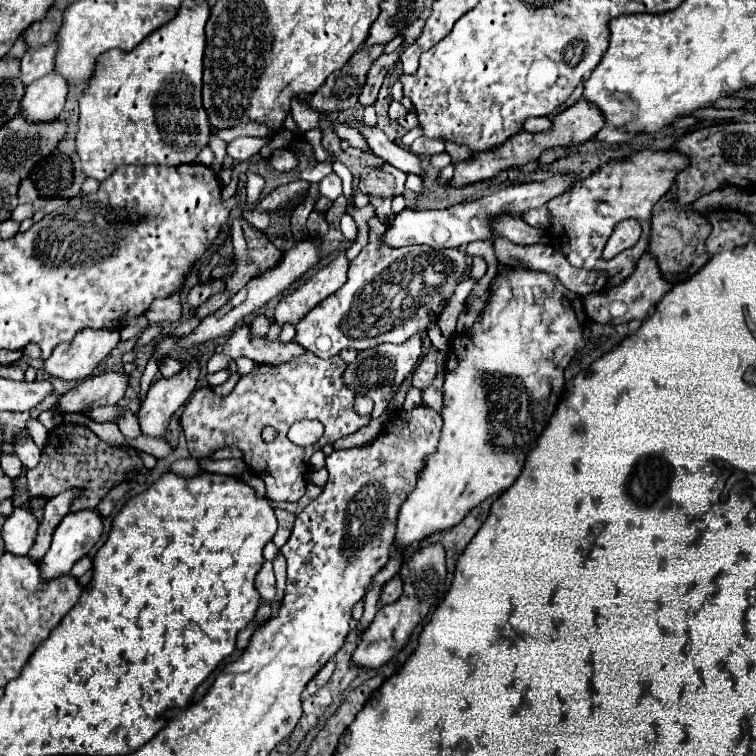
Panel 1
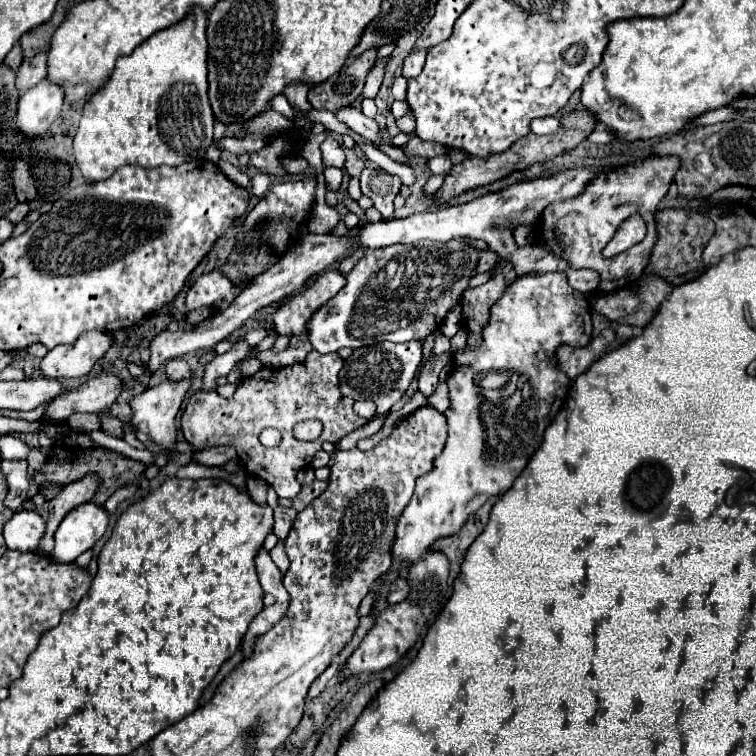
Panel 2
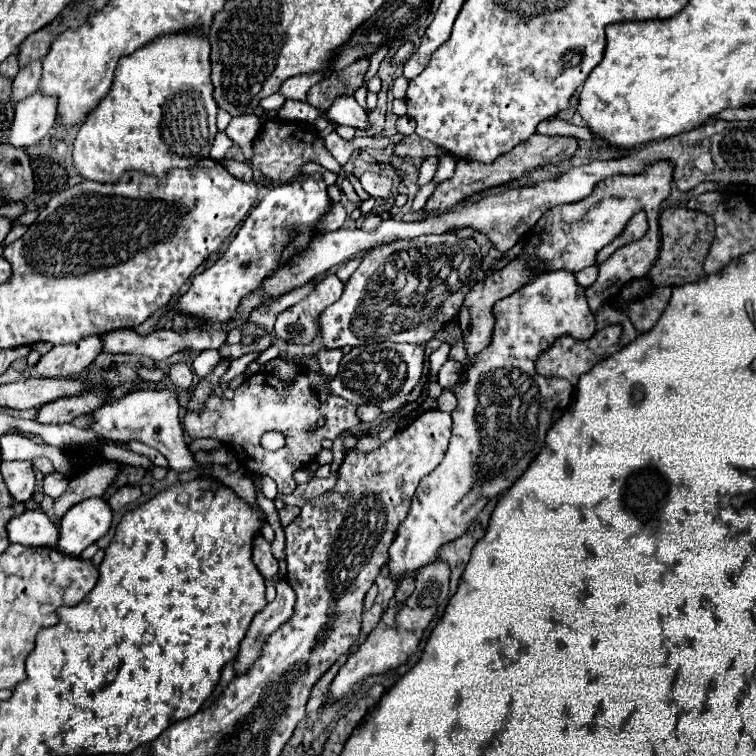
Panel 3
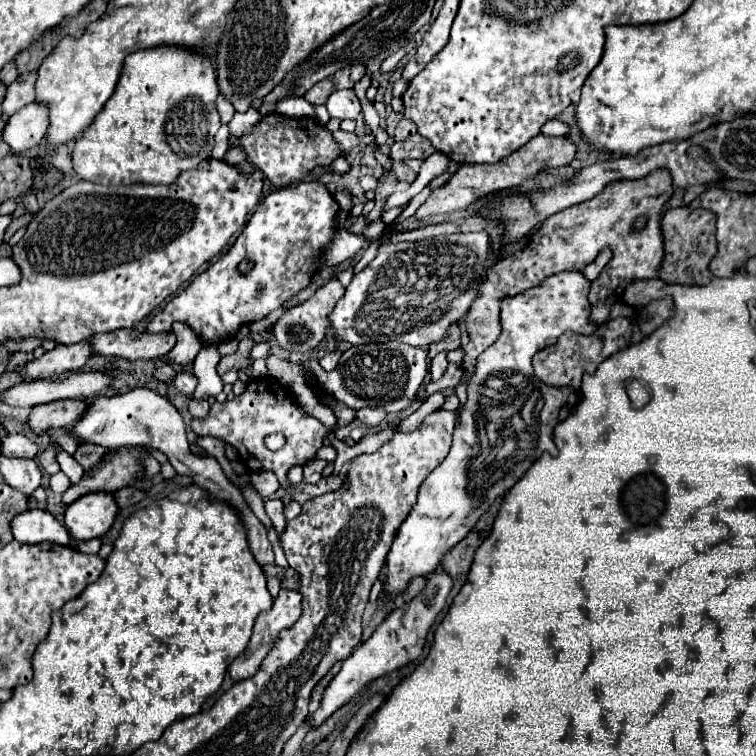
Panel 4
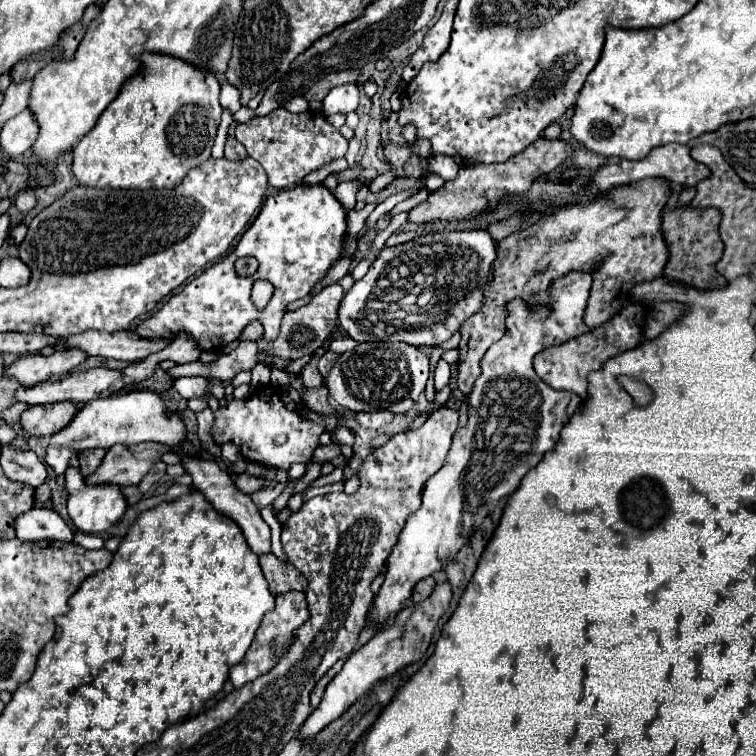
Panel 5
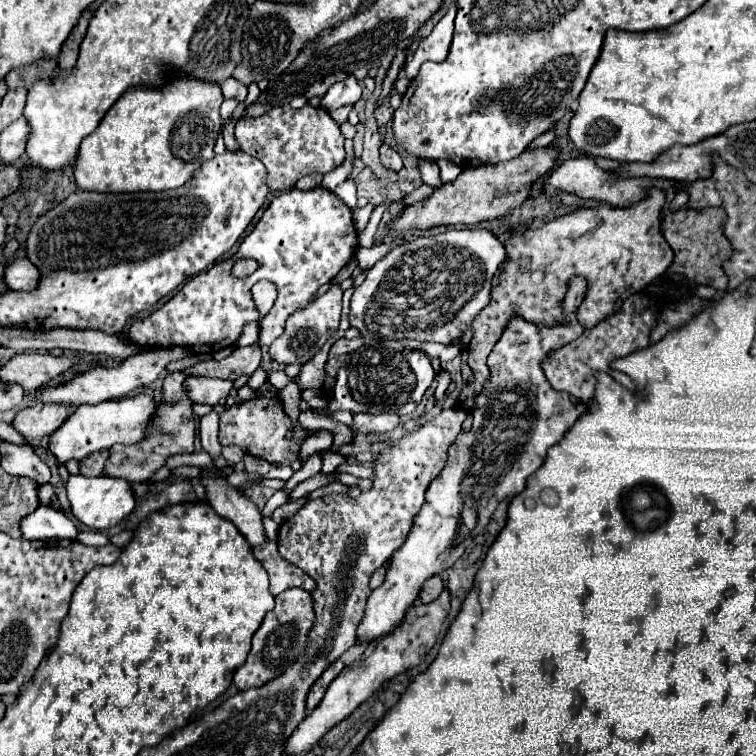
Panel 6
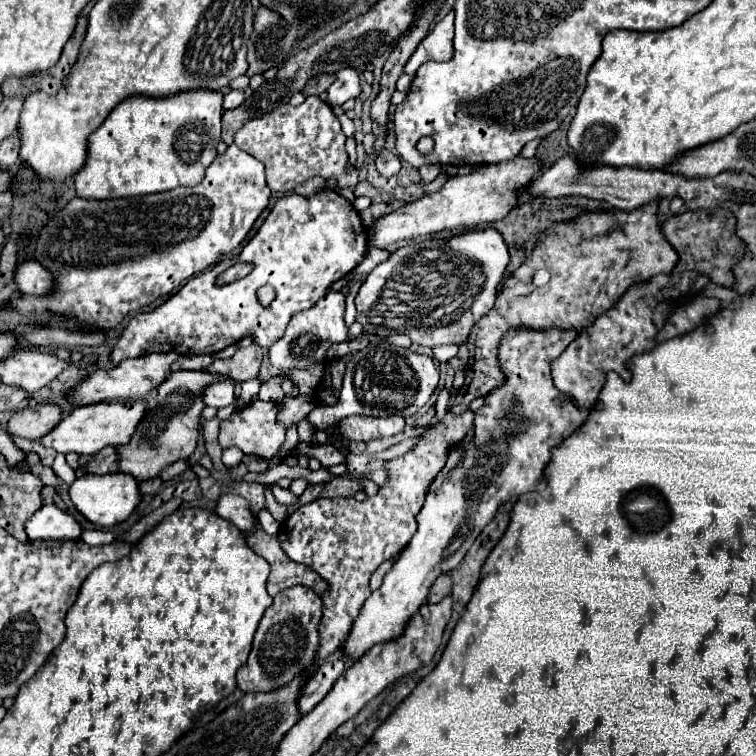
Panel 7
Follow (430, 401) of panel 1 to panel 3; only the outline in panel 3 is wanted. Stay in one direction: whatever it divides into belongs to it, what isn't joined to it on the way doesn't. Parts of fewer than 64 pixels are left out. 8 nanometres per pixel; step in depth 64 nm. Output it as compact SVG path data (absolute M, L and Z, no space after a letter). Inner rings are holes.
M444 388L442 394L436 398L436 402L438 402L438 408L440 408L442 412L450 412L452 408L456 408L456 396L452 394L450 388Z

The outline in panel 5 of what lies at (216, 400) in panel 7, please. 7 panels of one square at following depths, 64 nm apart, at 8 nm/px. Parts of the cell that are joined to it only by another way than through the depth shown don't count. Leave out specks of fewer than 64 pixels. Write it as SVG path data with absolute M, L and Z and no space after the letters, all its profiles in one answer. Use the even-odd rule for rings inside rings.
M190 376L190 378L178 378L174 382L174 388L180 392L182 398L190 400L190 398L198 398L204 396L206 392L206 380L202 376Z

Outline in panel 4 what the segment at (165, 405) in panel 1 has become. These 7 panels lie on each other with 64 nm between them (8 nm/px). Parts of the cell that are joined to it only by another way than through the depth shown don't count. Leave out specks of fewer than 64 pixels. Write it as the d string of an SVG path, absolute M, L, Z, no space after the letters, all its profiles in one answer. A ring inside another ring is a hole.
M134 388L134 390L120 394L120 396L94 398L90 402L86 414L76 422L76 426L72 430L74 430L74 434L78 434L82 438L82 442L100 444L104 448L146 446L146 448L154 448L154 450L164 452L168 456L168 462L174 466L176 474L190 474L198 486L202 486L214 498L226 500L228 504L232 504L242 514L246 530L248 530L250 550L252 550L256 562L258 562L258 556L274 556L266 528L252 514L252 510L248 508L240 490L224 476L220 464L212 456L210 458L198 458L196 454L190 452L190 448L188 448L190 444L186 440L186 428L184 428L182 416L166 396L160 396L148 388ZM140 440L142 440L142 444L140 444Z

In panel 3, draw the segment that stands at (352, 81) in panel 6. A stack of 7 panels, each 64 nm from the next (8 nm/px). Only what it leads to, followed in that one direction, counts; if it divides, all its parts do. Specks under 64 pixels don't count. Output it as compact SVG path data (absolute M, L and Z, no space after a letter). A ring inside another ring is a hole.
M340 96L340 100L334 100L334 104L326 112L326 116L338 124L346 124L346 126L352 126L356 130L372 128L372 122L368 120L366 110L354 98Z

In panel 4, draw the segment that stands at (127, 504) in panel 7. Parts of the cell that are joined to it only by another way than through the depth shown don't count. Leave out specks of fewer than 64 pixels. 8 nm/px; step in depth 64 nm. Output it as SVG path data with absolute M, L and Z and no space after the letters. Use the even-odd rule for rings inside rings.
M56 450L56 460L58 460L58 464L60 464L60 470L70 478L72 484L74 484L76 480L80 480L82 468L80 468L80 464L78 464L70 454L66 454L64 450ZM106 492L82 496L78 502L70 504L64 512L64 526L70 534L70 544L76 546L78 542L104 536L110 530L116 512L118 506L114 496Z

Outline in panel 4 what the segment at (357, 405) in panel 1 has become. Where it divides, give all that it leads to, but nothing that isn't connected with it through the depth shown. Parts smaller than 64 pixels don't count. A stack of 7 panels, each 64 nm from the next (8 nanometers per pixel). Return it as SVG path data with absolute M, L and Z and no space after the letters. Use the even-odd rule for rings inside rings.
M360 408L356 412L356 418L362 424L366 424L366 426L372 428L372 426L378 426L378 424L382 424L386 420L386 412L382 408Z

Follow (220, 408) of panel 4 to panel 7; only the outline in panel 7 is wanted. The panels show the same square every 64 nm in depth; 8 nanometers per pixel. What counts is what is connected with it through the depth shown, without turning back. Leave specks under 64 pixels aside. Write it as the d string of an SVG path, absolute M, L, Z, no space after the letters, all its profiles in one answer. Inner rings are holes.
M254 400L248 406L236 408L226 420L220 422L220 436L218 436L220 446L222 448L238 446L244 454L254 454L254 456L260 456L264 460L270 460L286 436L286 428L282 428L278 424L276 416L278 416L278 404L274 404L274 402ZM240 410L244 410L244 422L242 424L240 424Z

